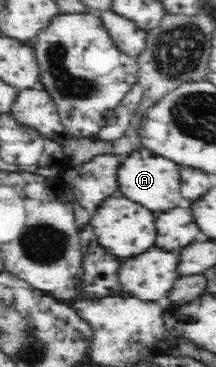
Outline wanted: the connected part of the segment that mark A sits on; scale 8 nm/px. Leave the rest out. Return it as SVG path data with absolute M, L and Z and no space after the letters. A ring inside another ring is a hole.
M141 147L135 153L130 153L129 157L124 157L121 173L117 173L117 176L121 183L121 191L129 199L133 199L153 211L167 211L171 207L189 207L189 205L183 205L185 199L181 195L179 165L169 161L167 157L155 155L147 147Z

